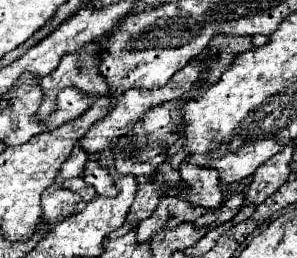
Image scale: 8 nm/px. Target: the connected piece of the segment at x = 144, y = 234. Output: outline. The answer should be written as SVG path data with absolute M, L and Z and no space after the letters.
M180 192L178 196L164 196L154 210L154 214L148 220L142 220L136 228L136 240L138 242L148 242L156 232L172 226L180 226L184 222L196 222L198 216L202 216L206 210L200 206L192 206L186 202L184 194Z

